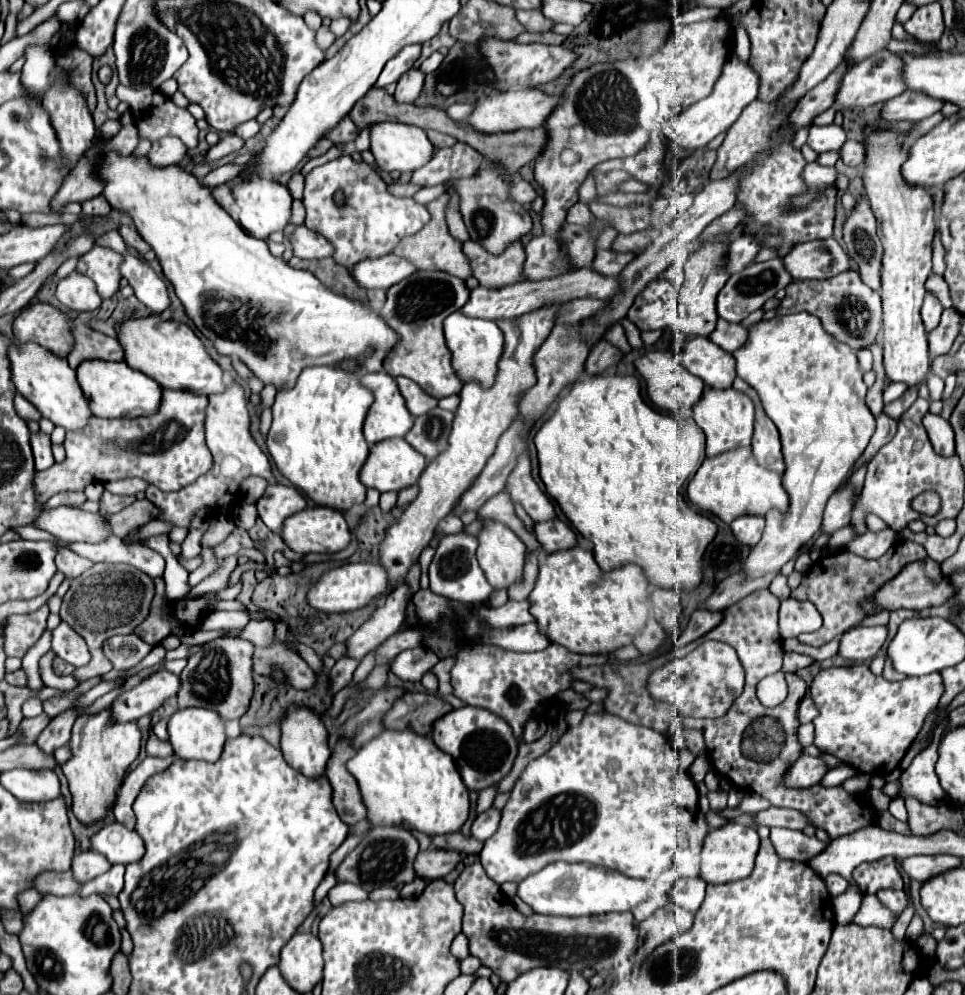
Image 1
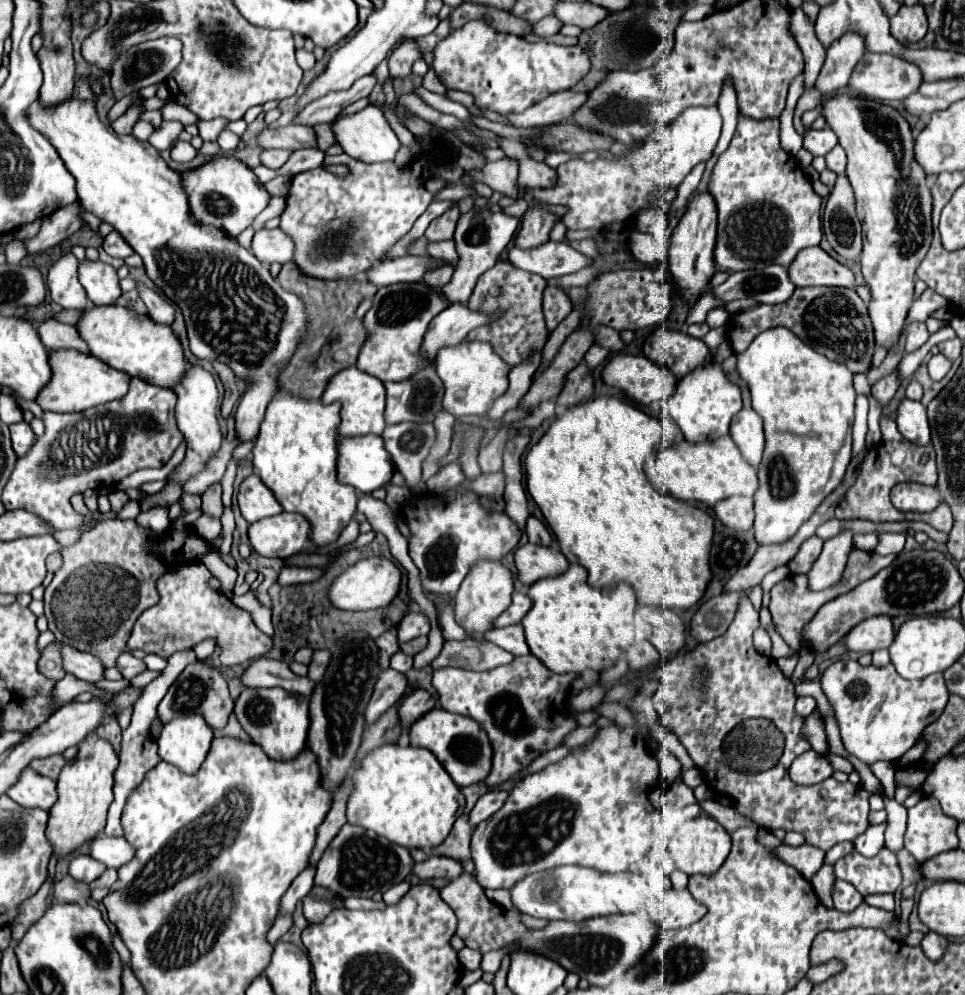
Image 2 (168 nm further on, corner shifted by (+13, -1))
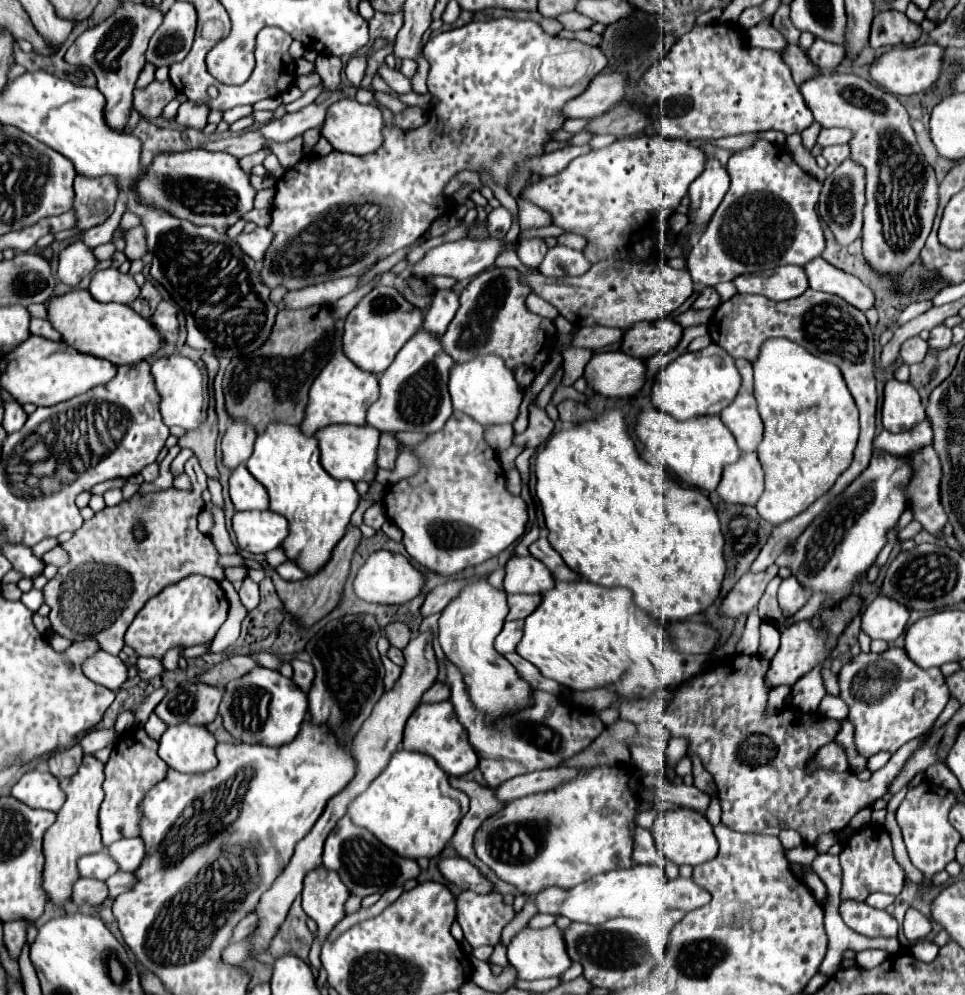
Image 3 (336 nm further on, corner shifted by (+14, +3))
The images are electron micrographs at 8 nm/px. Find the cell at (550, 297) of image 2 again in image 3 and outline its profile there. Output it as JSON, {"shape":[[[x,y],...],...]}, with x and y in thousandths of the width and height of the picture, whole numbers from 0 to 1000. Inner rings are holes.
{"shape":[[[549,294],[549,298],[545,301],[545,309],[547,309],[547,313],[551,313],[560,319],[566,319],[566,321],[576,321],[578,319],[578,313],[572,307],[568,307],[568,303],[555,298],[553,294]]]}

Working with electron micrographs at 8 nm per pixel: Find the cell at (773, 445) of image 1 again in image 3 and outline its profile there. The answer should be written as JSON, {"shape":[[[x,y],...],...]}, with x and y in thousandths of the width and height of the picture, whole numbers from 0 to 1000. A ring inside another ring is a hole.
{"shape":[[[763,361],[763,369],[769,377],[769,387],[763,397],[763,403],[759,403],[752,411],[746,413],[746,421],[756,431],[769,453],[783,453],[792,429],[781,401],[779,365],[773,361]]]}

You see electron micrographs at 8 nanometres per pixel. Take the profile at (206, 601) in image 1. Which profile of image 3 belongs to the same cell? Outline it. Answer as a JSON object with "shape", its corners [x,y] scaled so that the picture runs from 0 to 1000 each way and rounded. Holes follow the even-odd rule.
{"shape":[[[197,578],[191,584],[176,588],[174,592],[158,600],[143,614],[131,634],[131,648],[137,650],[141,658],[168,662],[168,658],[180,648],[197,650],[211,644],[220,644],[228,628],[236,620],[236,610],[236,602],[224,582],[211,578]]]}

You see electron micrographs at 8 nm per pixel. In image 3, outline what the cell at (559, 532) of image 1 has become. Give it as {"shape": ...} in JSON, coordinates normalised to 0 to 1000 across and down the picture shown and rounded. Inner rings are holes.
{"shape":[[[551,558],[533,560],[524,566],[524,596],[564,596],[572,590],[572,576],[568,576]]]}

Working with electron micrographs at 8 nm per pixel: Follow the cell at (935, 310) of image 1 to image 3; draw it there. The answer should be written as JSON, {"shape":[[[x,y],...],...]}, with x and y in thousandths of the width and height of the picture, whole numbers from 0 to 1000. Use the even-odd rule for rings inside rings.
{"shape":[[[943,339],[941,343],[937,343],[937,347],[933,349],[933,361],[939,367],[947,367],[947,365],[955,365],[958,357],[962,353],[962,345],[953,339]]]}

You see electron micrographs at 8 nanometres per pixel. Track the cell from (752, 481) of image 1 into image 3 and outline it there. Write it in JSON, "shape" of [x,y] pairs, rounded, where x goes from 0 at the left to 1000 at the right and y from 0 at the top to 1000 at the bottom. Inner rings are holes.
{"shape":[[[674,409],[674,411],[665,411],[661,415],[657,435],[667,445],[667,449],[680,461],[682,467],[696,473],[701,477],[701,481],[705,481],[707,485],[725,489],[732,493],[742,491],[742,487],[746,485],[746,475],[748,475],[750,467],[756,467],[769,455],[763,447],[763,441],[750,429],[750,425],[746,423],[744,417],[715,419],[711,423],[703,423],[696,417],[684,413],[680,409]]]}

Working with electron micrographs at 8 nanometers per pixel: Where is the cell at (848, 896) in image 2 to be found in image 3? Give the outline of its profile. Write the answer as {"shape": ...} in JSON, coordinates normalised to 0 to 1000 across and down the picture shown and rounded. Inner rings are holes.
{"shape":[[[875,906],[870,910],[870,920],[875,928],[897,942],[930,942],[931,928],[924,920],[912,914],[904,914],[897,908]]]}

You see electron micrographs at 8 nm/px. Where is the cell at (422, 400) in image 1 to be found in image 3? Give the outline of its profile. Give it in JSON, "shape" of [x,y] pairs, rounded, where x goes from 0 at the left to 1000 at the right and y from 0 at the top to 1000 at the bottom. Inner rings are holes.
{"shape":[[[431,335],[410,357],[406,367],[394,377],[394,399],[381,411],[381,427],[398,433],[452,435],[468,417],[464,379],[470,363],[462,359],[456,341],[446,335]]]}

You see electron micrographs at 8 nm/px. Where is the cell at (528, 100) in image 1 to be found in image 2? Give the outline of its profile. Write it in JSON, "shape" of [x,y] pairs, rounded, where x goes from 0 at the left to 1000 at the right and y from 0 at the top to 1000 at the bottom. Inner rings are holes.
{"shape":[[[577,91],[569,97],[556,102],[540,114],[521,116],[532,128],[565,128],[577,122],[588,122],[594,116],[594,110],[606,102],[604,93],[594,91]]]}

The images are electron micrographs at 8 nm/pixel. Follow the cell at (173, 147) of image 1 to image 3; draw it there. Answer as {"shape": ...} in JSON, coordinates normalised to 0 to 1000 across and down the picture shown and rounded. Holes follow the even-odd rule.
{"shape":[[[193,102],[193,104],[187,106],[182,122],[193,126],[193,128],[211,130],[216,114],[218,114],[218,108],[216,108],[213,102]]]}

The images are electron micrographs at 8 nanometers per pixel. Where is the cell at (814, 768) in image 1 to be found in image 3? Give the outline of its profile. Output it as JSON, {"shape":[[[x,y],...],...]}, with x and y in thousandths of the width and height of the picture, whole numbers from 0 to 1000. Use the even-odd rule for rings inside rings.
{"shape":[[[866,745],[854,749],[854,753],[850,753],[850,757],[841,763],[839,771],[841,773],[848,773],[848,771],[852,771],[852,773],[866,773],[866,775],[879,775],[881,773],[877,755]]]}

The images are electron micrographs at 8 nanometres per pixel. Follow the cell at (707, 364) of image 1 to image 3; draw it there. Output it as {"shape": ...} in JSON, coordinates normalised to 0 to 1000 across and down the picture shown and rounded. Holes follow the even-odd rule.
{"shape":[[[696,321],[665,323],[647,333],[645,353],[661,361],[674,361],[680,355],[688,355],[701,349],[705,339],[707,329]]]}

